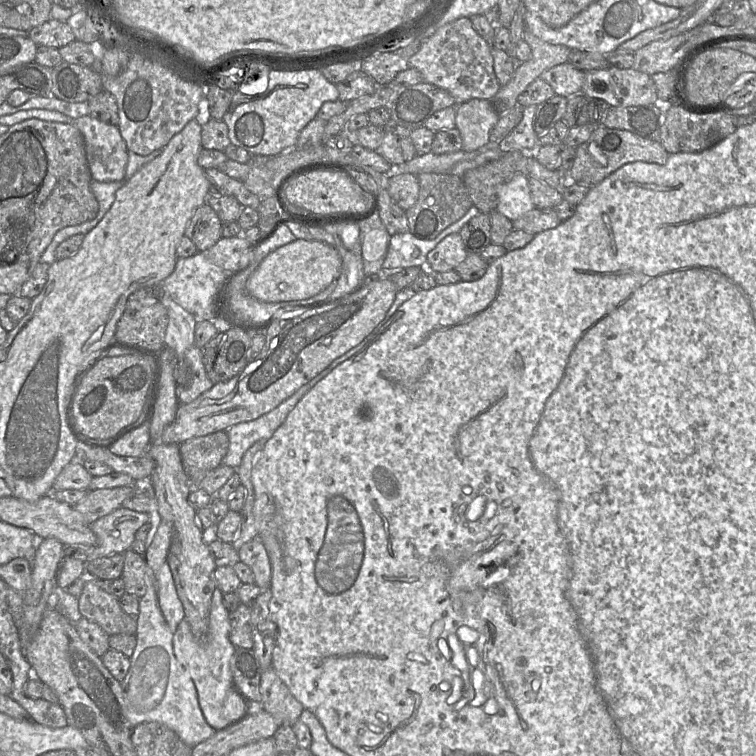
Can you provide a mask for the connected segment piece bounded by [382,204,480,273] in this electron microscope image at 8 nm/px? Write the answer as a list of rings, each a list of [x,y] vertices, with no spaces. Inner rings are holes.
[[[472,204],[463,217],[433,239],[419,239],[410,232],[391,235],[382,273],[406,267],[419,267],[422,272],[433,271],[427,262],[427,254],[449,234],[459,233],[463,225],[479,213],[478,208]]]

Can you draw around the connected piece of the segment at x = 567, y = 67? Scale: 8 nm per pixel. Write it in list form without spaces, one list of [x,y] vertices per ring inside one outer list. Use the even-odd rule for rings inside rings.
[[[565,62],[544,71],[540,78],[552,87],[556,95],[569,98],[582,92],[585,72]]]

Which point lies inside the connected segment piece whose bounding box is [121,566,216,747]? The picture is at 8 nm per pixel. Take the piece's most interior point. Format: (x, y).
(157, 688)

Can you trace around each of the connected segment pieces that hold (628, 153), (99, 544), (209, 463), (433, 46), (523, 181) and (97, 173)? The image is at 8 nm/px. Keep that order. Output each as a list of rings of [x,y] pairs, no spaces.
[[[598,125],[589,139],[576,148],[576,157],[569,171],[567,182],[592,187],[627,163],[642,161],[664,165],[669,155],[659,140],[645,139],[626,130]]]
[[[119,507],[90,525],[96,544],[88,561],[132,549],[137,530],[149,520],[148,513]]]
[[[227,431],[196,437],[179,445],[181,460],[192,484],[222,465],[229,447]]]
[[[460,17],[438,28],[420,49],[409,59],[409,67],[421,72],[425,82],[448,91],[455,99],[456,106],[471,99],[491,100],[500,89],[494,73],[493,57],[487,42],[475,31],[469,17]]]
[[[516,174],[500,188],[496,210],[511,221],[535,208],[528,178],[524,174]]]
[[[90,115],[73,121],[83,135],[91,177],[98,182],[114,182],[125,176],[128,149],[116,125]]]

